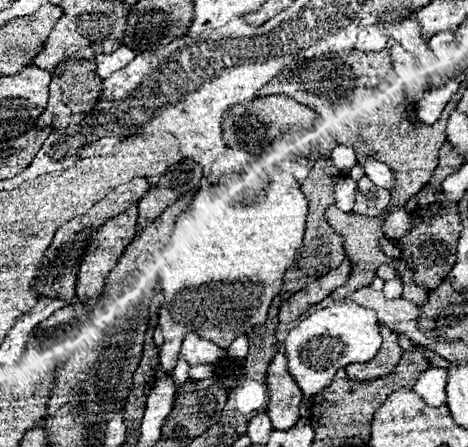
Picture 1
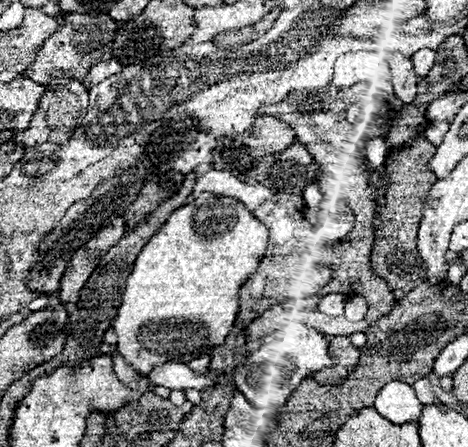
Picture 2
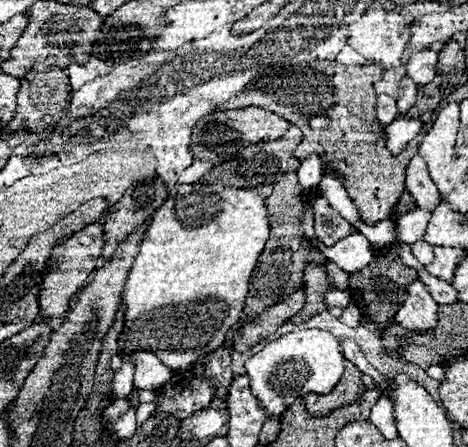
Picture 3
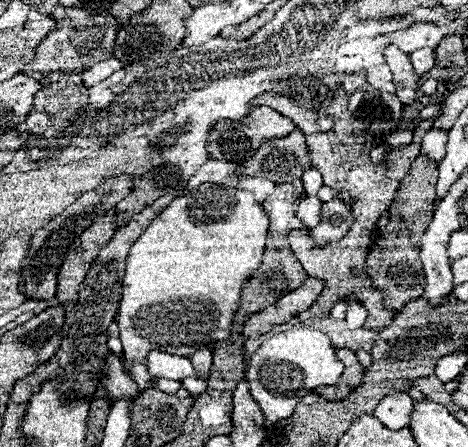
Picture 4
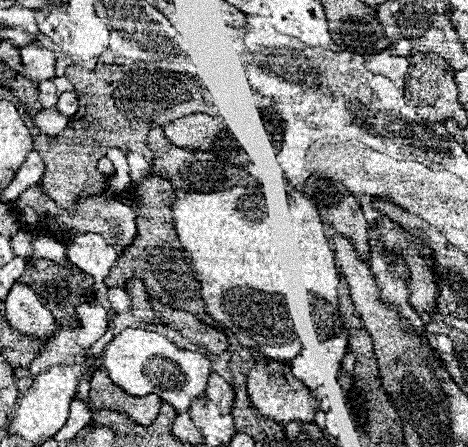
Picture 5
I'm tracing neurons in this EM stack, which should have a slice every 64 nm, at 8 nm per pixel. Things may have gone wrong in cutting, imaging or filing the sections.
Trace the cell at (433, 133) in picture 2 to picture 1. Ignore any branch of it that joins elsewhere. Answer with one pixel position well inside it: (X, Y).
(458, 133)

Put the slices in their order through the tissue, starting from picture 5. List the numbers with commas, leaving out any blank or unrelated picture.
5, 3, 1, 4, 2

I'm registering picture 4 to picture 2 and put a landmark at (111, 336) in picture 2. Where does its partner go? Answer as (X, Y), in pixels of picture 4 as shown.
(112, 329)

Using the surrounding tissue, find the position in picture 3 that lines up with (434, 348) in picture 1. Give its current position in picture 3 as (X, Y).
(389, 377)

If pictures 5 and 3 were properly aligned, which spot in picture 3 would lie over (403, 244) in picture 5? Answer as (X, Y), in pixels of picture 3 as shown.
(67, 254)

